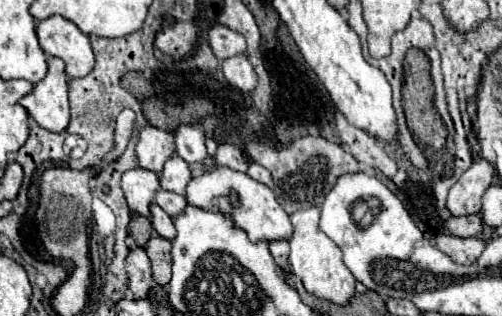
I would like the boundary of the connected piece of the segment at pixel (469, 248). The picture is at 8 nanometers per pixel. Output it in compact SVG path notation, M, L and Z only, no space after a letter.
M437 235L435 237L435 245L445 253L449 255L455 263L461 263L461 265L469 265L469 263L475 263L481 255L481 251L485 249L485 241L483 239L461 239L461 237L453 237L453 235Z

